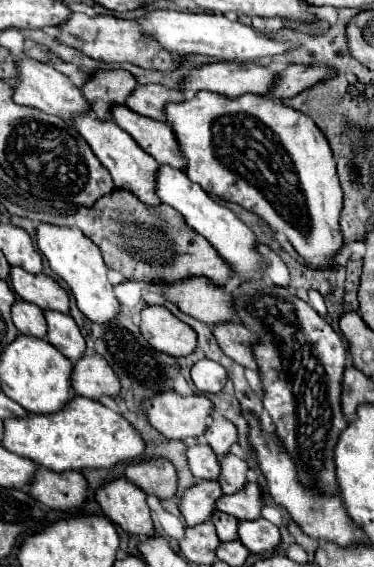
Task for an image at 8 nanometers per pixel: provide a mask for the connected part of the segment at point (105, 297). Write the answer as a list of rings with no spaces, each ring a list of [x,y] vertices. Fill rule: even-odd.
[[[39,224],[37,226],[37,248],[49,260],[51,270],[61,276],[67,286],[71,288],[79,310],[93,322],[107,322],[113,320],[119,312],[119,302],[113,294],[113,286],[107,280],[107,266],[99,248],[85,238],[85,234],[77,228],[61,228],[53,224]]]

